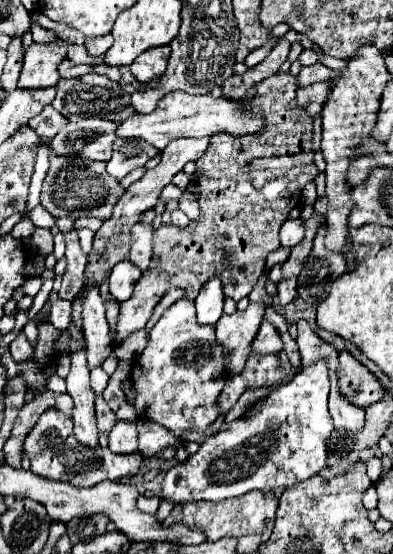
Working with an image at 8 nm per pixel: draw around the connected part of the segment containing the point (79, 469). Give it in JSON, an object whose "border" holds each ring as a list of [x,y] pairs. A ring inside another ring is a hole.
{"border":[[[47,410],[39,422],[35,424],[35,428],[31,430],[31,434],[25,440],[23,446],[25,454],[31,460],[31,472],[43,478],[51,478],[51,480],[61,480],[61,482],[69,482],[73,486],[95,486],[103,480],[119,480],[123,476],[127,476],[129,472],[137,472],[141,466],[143,456],[137,452],[127,454],[125,462],[121,462],[121,468],[109,470],[109,464],[105,462],[97,462],[91,454],[89,448],[81,446],[73,434],[73,420],[71,416],[61,414],[59,410]]]}

